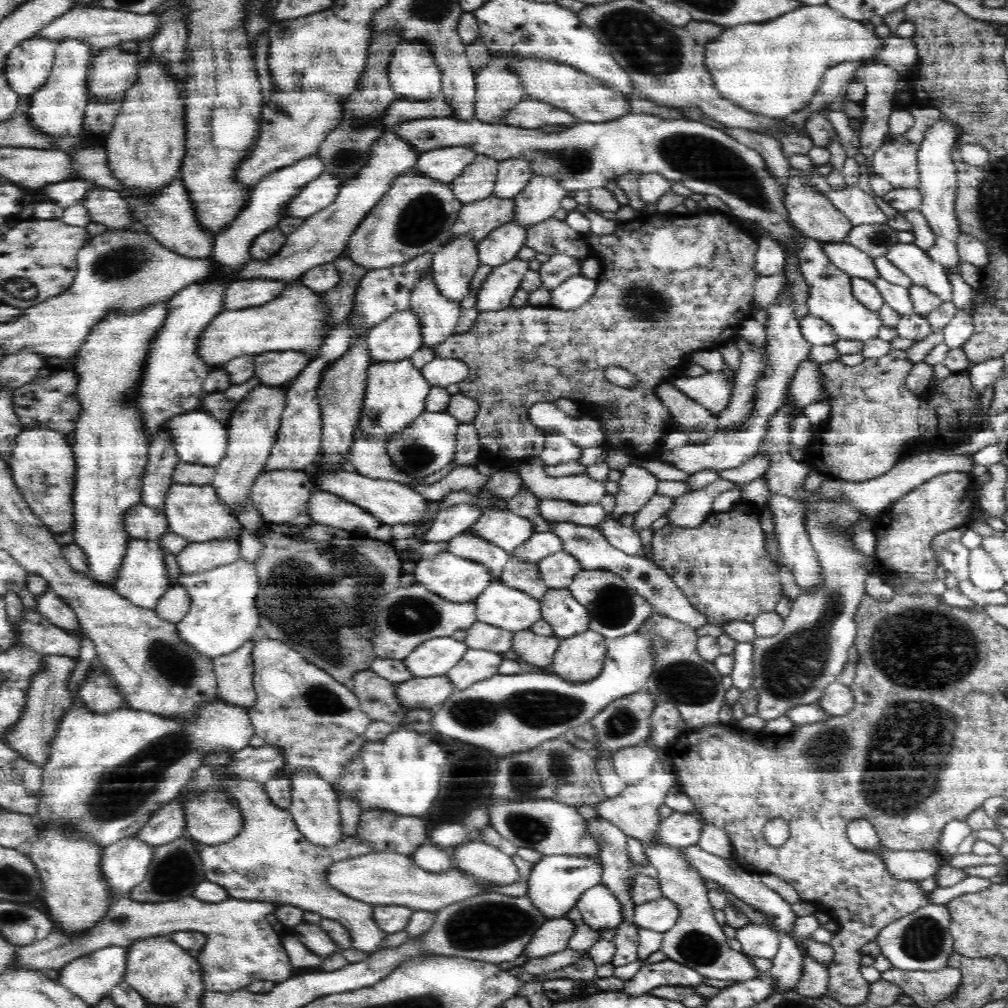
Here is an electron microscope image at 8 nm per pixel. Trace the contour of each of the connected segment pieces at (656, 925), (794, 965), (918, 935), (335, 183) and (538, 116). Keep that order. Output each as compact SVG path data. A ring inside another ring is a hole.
M664 897L634 907L634 924L648 930L668 932L678 918L678 904Z
M777 931L777 933L780 935L779 949L773 959L772 968L765 974L772 975L774 981L776 981L776 992L774 993L783 993L795 987L804 966L802 955L800 955L794 937L780 931Z
M928 903L916 910L916 912L907 914L898 920L894 920L886 925L876 938L878 948L882 956L886 957L892 967L900 970L940 970L947 967L947 959L953 954L953 936L949 933L951 923L951 914L946 905Z
M322 173L318 178L303 186L291 200L290 207L284 208L285 217L308 219L336 201L341 187L340 180L332 173Z
M524 98L507 114L501 116L498 124L538 129L544 124L574 124L580 122L572 114L548 102Z

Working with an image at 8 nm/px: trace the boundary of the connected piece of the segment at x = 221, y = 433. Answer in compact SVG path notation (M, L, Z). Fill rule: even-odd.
M192 410L174 415L162 428L166 429L167 438L174 445L181 461L216 466L226 456L228 429L206 410Z

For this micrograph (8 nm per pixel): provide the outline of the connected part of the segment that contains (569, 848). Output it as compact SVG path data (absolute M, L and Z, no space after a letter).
M554 800L531 801L494 801L490 804L490 825L507 841L520 848L530 848L542 855L590 857L600 861L599 844L586 830L586 819L576 811L576 808Z

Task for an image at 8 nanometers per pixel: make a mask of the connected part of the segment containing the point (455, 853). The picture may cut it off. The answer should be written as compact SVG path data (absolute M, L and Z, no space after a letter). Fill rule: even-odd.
M472 840L454 846L451 853L452 868L493 882L500 889L514 887L521 880L513 858L489 843Z

